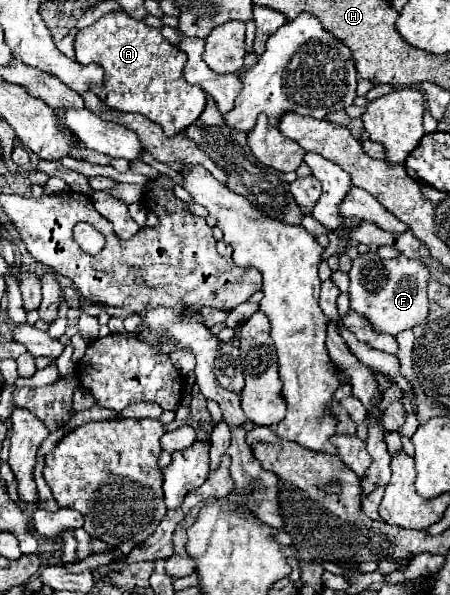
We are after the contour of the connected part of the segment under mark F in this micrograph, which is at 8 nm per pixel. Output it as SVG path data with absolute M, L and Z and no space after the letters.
M368 251L352 261L348 275L350 309L364 315L376 331L398 335L400 331L414 327L414 323L420 323L428 315L426 287L430 281L430 271L424 263L406 259L404 255L384 261L374 251Z

